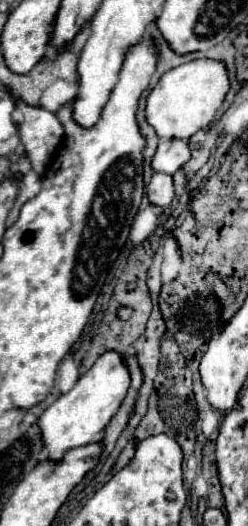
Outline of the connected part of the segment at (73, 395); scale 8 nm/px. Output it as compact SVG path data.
M105 351L93 363L93 367L79 377L75 387L63 393L39 417L39 427L43 431L43 441L49 451L49 459L61 459L67 449L99 441L103 429L119 409L119 403L125 399L129 385L131 385L131 375L123 355L117 351Z

